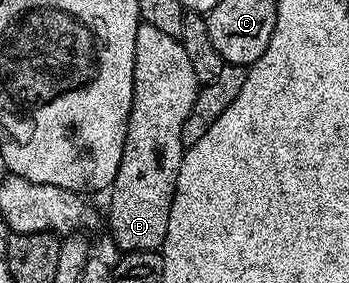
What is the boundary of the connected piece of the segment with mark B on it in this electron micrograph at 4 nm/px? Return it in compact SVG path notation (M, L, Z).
M139 22L134 54L134 100L120 169L110 195L110 235L119 252L158 251L168 233L168 213L182 160L182 130L200 90L191 52L156 25Z

